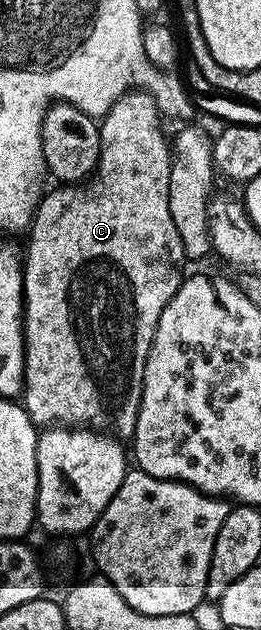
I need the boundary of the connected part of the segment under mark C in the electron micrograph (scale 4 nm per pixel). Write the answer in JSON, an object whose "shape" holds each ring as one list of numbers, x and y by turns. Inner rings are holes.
{"shape":[[142,90,124,92,117,102,113,102,113,106,99,124,99,166,93,173,94,179,82,186,55,186,59,188,53,189,51,193,48,191,35,205,35,214,31,217,31,226,26,233,27,253,24,251,21,256,25,348,21,403,37,426,82,426,96,432,108,433,123,442,130,441,135,435,143,393,145,362,155,337,157,322,161,318,161,310,165,310,169,298,177,294,179,283,185,279,181,234,177,232,170,214,169,174,173,152,169,147,168,137,167,140,163,137,163,128,159,125,159,120,161,121,161,113,152,96]]}

